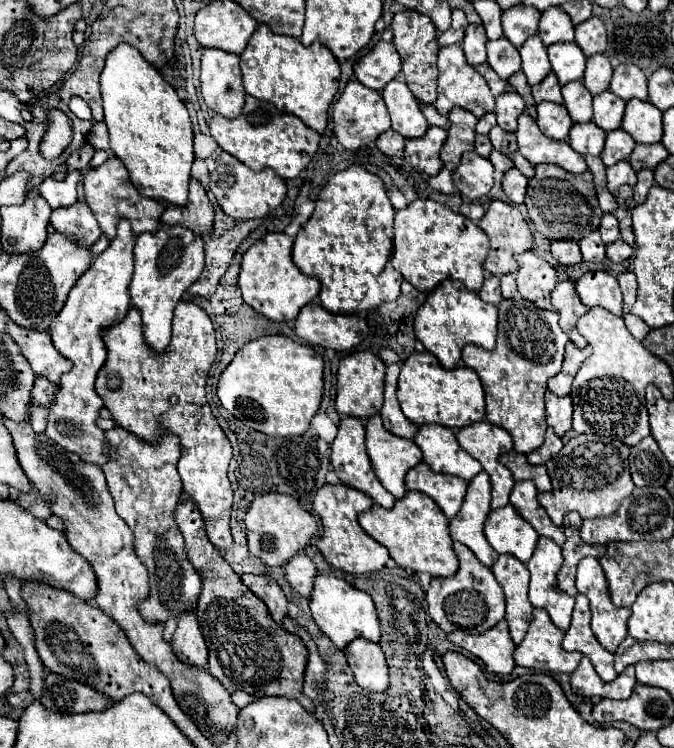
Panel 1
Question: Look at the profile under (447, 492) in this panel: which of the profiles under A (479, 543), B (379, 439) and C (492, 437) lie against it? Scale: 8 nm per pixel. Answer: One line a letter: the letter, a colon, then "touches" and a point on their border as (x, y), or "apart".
A: touches (462, 502)
B: touches (406, 474)
C: apart

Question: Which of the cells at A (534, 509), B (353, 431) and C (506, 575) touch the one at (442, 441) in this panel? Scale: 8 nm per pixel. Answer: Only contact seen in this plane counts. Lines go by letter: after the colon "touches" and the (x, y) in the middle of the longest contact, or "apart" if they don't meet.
A: apart
B: apart
C: apart

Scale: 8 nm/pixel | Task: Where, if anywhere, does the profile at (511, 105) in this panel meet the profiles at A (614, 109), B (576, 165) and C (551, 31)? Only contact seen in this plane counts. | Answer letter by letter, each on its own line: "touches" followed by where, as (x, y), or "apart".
A: apart
B: touches (517, 120)
C: apart

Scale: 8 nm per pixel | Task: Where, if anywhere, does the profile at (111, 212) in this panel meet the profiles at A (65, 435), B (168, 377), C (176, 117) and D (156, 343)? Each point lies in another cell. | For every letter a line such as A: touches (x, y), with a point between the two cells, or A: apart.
A: touches (130, 225)
B: apart
C: touches (133, 183)
D: touches (147, 231)

